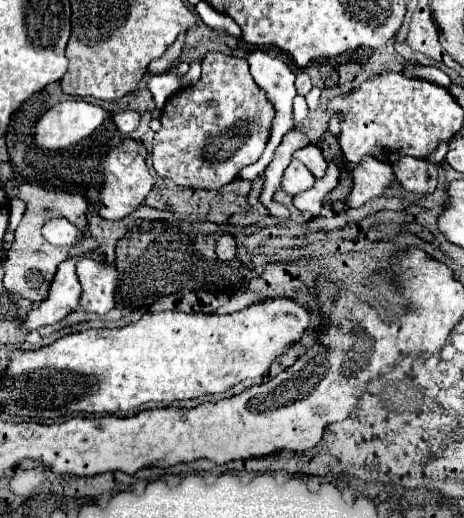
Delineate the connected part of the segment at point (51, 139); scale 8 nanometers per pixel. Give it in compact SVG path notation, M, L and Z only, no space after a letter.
M66 100L52 106L36 124L34 142L46 150L66 150L94 134L112 110L82 100Z

